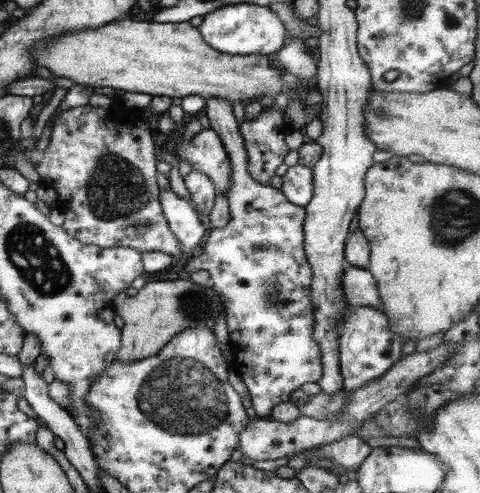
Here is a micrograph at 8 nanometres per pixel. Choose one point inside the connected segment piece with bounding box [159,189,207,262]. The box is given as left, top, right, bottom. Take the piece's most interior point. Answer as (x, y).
(183, 220)

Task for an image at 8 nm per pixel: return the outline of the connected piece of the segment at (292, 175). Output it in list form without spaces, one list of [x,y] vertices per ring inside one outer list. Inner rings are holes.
[[[295,164],[289,167],[282,177],[280,190],[290,202],[305,207],[313,197],[313,181],[313,170],[311,168]]]

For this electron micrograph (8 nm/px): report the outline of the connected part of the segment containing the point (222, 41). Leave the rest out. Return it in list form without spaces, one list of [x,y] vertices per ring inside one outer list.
[[[228,4],[204,15],[198,26],[203,39],[216,50],[232,55],[268,55],[279,51],[286,38],[282,20],[267,6]]]

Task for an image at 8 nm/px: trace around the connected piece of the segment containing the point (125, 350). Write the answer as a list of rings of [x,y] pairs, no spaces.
[[[190,278],[189,279],[165,279],[165,280],[155,280],[151,282],[147,282],[136,295],[129,296],[127,293],[124,293],[124,290],[117,294],[113,298],[113,307],[115,308],[115,314],[119,314],[120,318],[124,320],[124,327],[121,329],[121,346],[118,350],[118,355],[116,361],[118,362],[138,362],[142,360],[147,360],[148,358],[155,356],[156,354],[160,353],[160,350],[166,346],[166,343],[169,340],[172,340],[179,332],[186,330],[188,328],[210,328],[214,332],[214,328],[212,327],[217,319],[217,316],[223,311],[225,311],[224,303],[220,300],[219,294],[214,292],[212,287],[208,288],[204,285],[197,284],[193,282]]]

